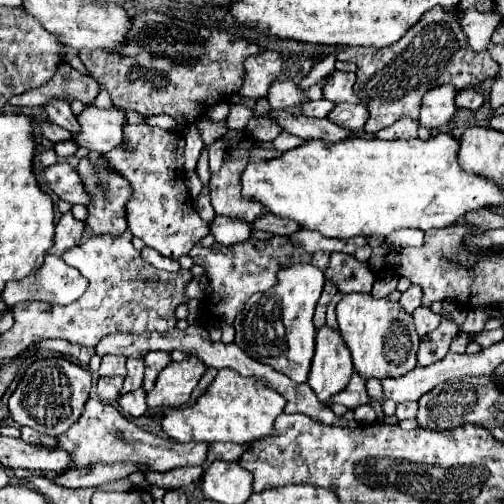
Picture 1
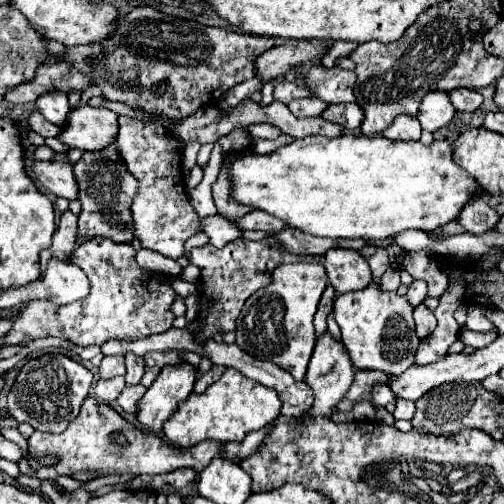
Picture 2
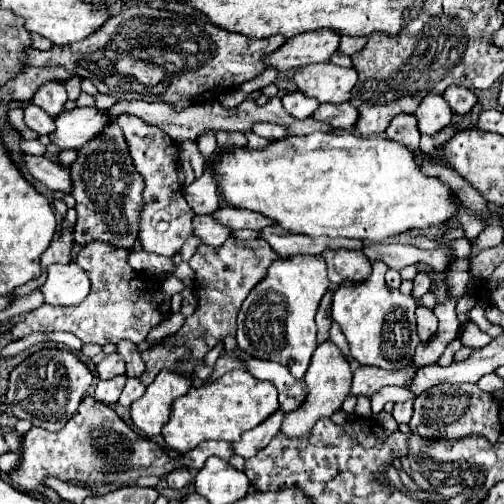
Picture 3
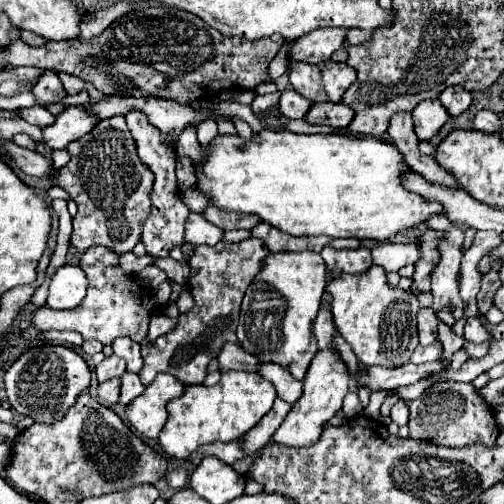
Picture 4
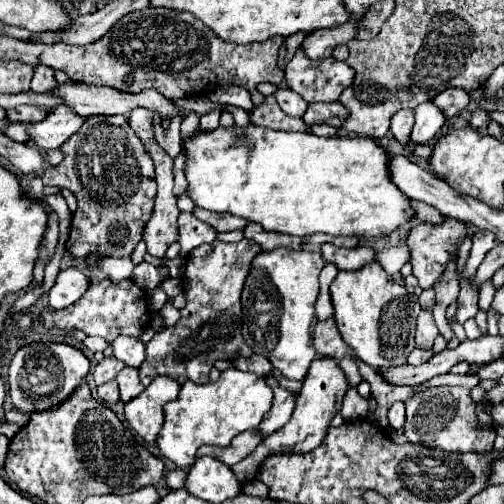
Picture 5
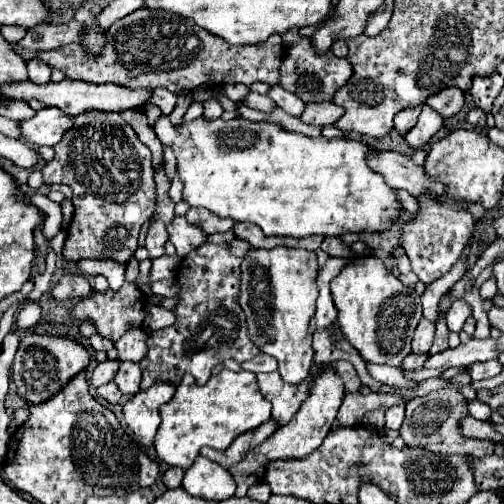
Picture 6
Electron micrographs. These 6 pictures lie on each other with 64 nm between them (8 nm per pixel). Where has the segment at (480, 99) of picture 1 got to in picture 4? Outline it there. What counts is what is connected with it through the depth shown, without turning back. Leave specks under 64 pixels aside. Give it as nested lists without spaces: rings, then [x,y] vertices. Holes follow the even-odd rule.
[[[446,88],[442,94],[440,94],[440,100],[442,104],[446,106],[446,110],[450,112],[450,116],[458,116],[462,112],[468,110],[468,106],[472,104],[472,94],[466,92],[464,88]]]

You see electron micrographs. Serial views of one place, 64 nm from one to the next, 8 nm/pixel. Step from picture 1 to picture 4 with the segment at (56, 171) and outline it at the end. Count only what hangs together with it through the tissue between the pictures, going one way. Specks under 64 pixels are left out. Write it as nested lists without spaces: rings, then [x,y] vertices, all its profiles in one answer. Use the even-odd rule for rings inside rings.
[[[4,142],[4,148],[8,150],[8,154],[12,156],[12,160],[30,176],[38,176],[38,178],[50,178],[56,176],[56,168],[50,164],[48,158],[44,158],[42,154],[28,150],[28,148],[20,148],[14,142]]]

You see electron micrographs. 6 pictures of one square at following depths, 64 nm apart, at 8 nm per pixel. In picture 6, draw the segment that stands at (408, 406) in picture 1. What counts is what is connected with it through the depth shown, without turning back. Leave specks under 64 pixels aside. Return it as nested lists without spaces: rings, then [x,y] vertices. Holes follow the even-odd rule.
[[[396,404],[386,410],[386,428],[398,430],[404,420],[404,404]]]

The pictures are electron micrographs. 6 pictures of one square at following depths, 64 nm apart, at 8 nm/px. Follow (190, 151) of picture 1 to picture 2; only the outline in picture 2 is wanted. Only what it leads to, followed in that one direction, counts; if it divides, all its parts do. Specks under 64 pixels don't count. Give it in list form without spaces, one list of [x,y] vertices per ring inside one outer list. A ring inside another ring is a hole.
[[[188,142],[188,144],[186,144],[186,148],[184,148],[184,166],[186,166],[188,170],[192,170],[192,168],[196,166],[196,154],[198,154],[200,146],[202,146],[202,144],[198,144],[198,142]]]

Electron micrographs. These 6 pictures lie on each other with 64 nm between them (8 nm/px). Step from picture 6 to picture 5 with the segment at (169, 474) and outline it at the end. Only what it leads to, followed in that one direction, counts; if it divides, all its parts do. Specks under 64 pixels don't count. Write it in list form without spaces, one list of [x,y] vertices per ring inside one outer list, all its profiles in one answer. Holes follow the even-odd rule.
[[[176,468],[176,470],[170,470],[168,476],[166,476],[166,484],[172,488],[172,490],[178,490],[178,488],[184,488],[184,480],[186,480],[186,472]]]

